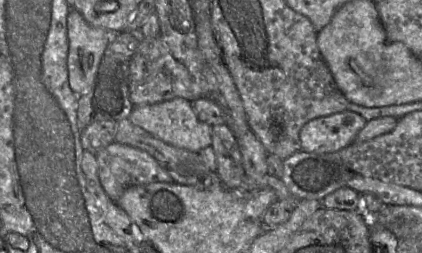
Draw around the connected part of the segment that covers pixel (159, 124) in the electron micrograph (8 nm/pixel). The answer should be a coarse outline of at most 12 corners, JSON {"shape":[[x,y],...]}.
{"shape":[[176,98],[135,106],[134,125],[177,148],[199,153],[212,126]]}

